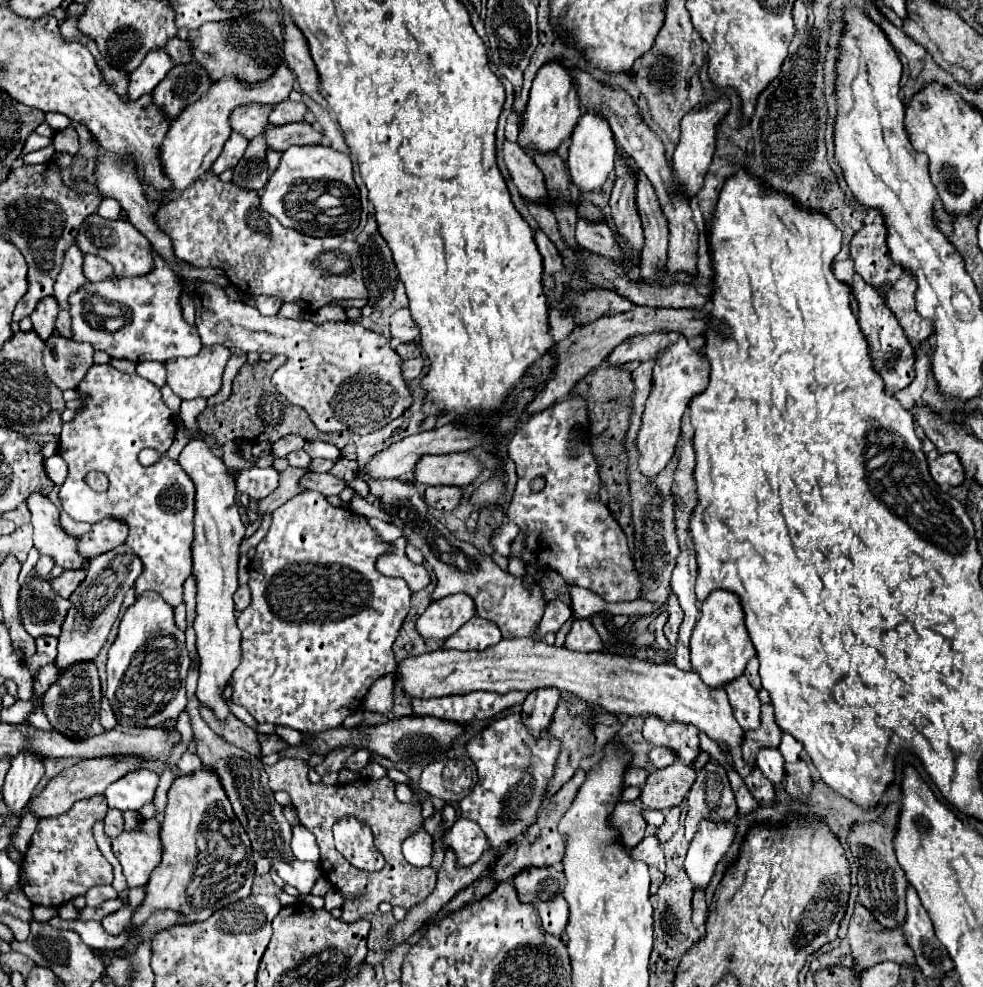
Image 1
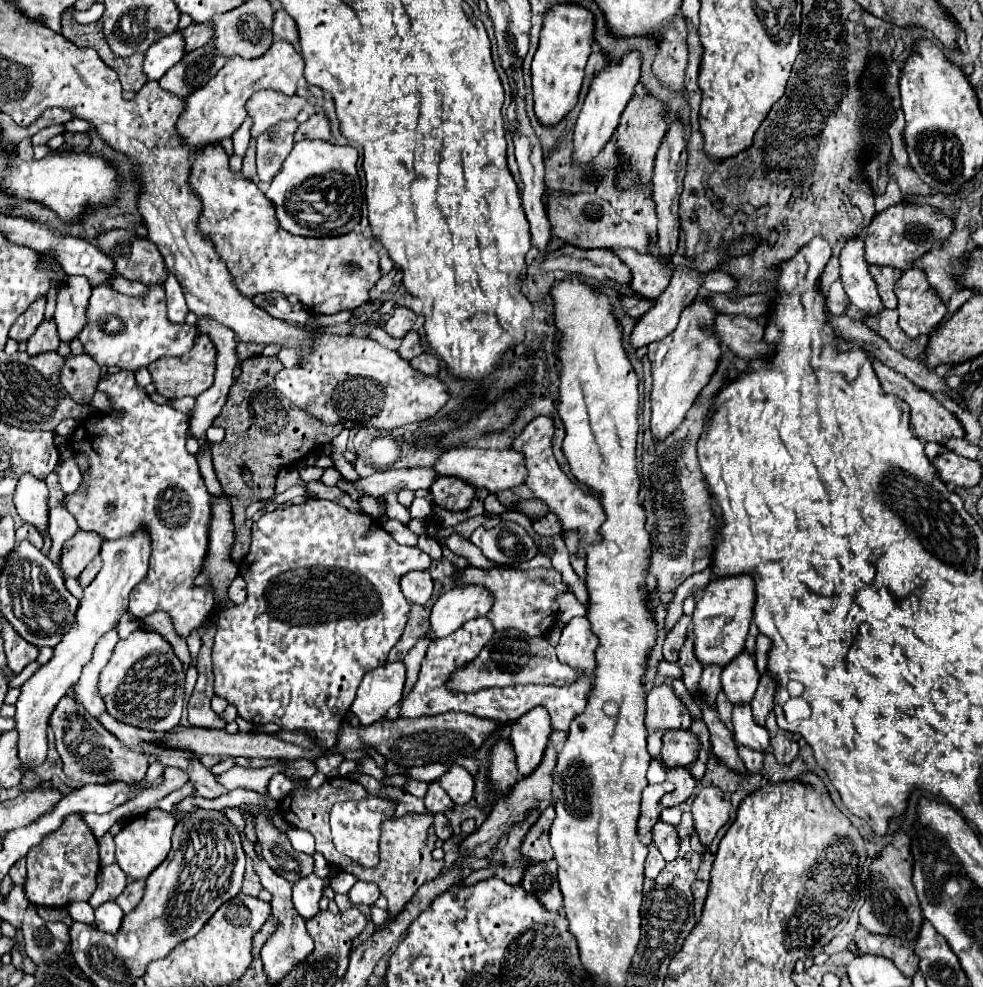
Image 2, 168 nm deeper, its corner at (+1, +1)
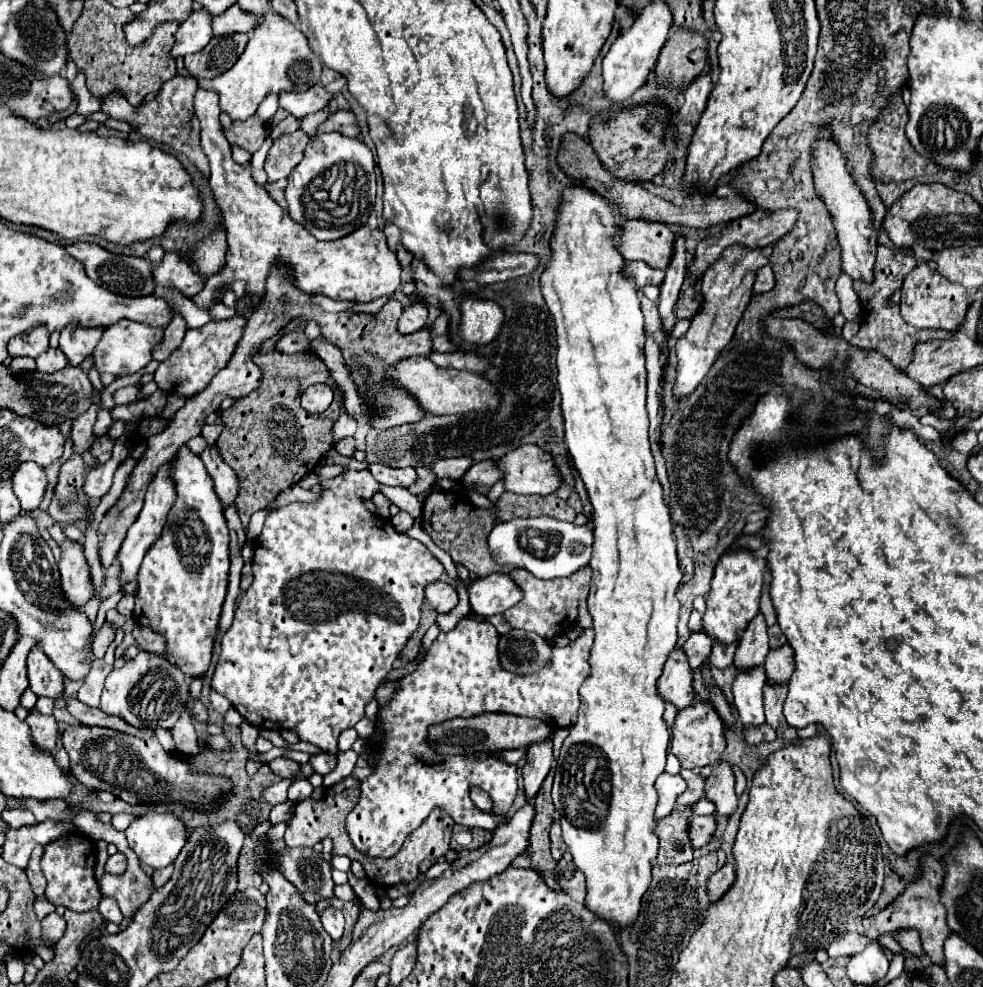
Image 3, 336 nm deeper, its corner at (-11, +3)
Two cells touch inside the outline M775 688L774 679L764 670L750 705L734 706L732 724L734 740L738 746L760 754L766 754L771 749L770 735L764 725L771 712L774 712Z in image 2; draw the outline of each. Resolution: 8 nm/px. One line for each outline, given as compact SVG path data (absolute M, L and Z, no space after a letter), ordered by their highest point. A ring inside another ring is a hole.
M764 670L760 676L758 687L750 705L752 709L752 718L754 723L764 727L768 716L774 712L775 704L775 688L776 683L774 679Z
M734 706L732 714L736 744L766 754L771 749L770 735L765 726L754 723L751 706Z

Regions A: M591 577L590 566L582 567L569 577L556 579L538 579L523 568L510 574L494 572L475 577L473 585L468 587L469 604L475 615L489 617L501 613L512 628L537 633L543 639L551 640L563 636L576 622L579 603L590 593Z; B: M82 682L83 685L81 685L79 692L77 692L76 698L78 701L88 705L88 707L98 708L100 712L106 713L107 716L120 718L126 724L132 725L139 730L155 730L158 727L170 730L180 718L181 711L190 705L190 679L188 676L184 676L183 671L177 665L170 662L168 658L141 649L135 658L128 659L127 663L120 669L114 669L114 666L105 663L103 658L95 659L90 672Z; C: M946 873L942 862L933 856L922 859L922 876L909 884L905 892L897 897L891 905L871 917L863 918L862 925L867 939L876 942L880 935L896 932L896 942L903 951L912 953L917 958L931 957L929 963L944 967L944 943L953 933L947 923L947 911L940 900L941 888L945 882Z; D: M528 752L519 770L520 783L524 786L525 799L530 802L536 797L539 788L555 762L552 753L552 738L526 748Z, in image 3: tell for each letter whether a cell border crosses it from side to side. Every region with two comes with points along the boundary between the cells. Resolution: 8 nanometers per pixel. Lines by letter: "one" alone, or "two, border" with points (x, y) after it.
A: two, border (510, 574), (523, 595), (504, 614)
B: two, border (113, 668), (104, 680), (98, 708)
C: two, border (896, 932), (902, 928), (914, 929), (918, 933), (925, 956)
D: one

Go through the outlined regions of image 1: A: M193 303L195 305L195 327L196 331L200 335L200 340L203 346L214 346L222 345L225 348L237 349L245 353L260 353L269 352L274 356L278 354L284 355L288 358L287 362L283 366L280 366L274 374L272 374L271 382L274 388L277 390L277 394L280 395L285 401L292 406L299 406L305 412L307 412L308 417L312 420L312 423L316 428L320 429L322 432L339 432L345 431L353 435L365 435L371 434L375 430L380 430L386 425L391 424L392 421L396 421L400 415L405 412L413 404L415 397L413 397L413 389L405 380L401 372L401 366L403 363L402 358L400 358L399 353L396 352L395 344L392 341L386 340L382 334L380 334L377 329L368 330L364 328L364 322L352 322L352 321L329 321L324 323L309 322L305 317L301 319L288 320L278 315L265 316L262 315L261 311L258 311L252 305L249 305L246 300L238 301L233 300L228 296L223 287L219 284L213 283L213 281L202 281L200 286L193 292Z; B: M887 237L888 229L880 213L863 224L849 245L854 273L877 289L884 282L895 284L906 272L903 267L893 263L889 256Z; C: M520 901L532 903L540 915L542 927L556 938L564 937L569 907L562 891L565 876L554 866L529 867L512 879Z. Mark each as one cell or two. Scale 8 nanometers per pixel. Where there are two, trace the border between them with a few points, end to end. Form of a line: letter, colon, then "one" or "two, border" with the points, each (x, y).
A: one
B: one
C: one

